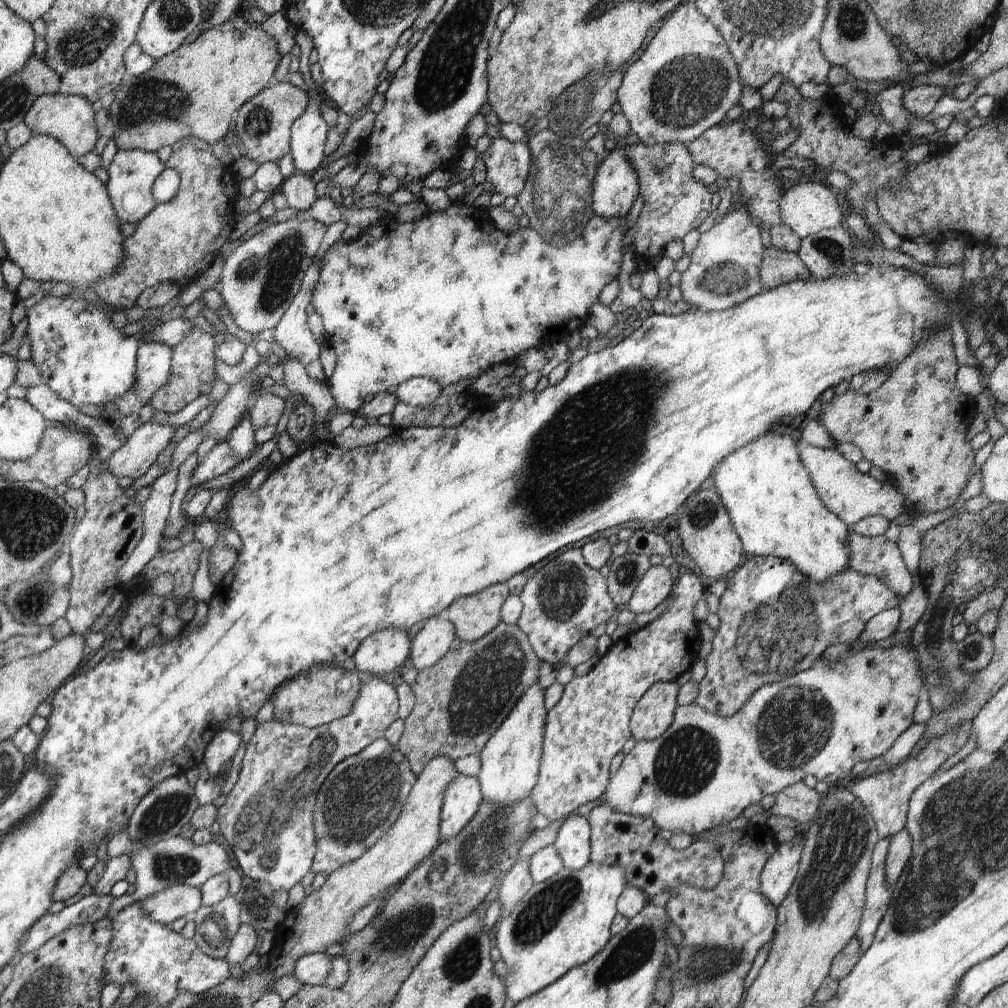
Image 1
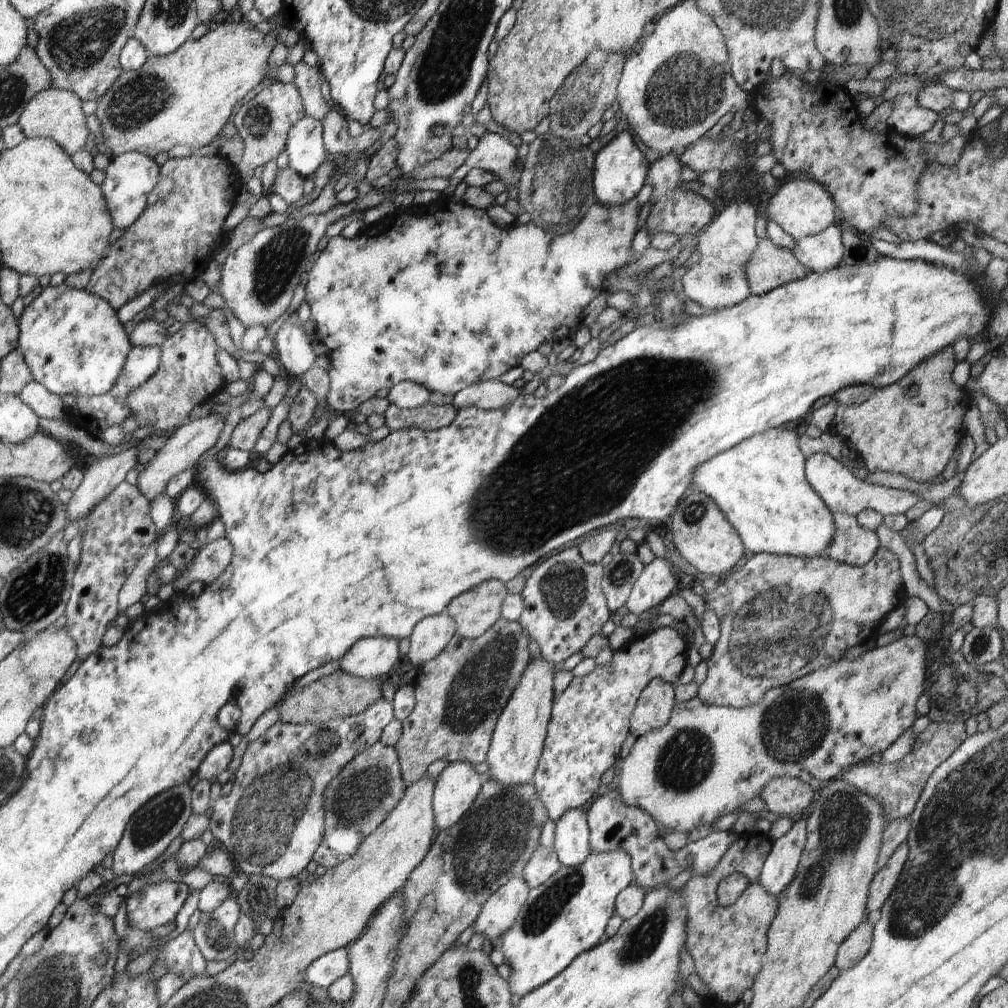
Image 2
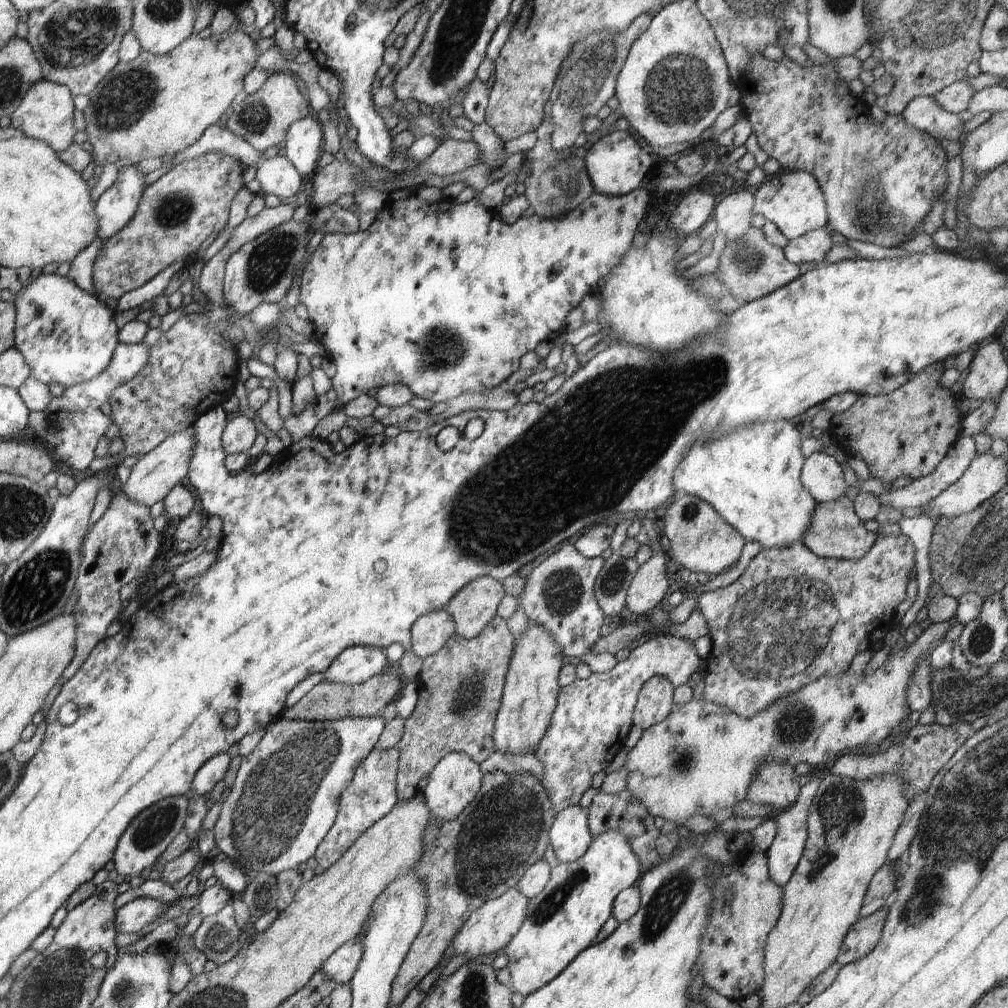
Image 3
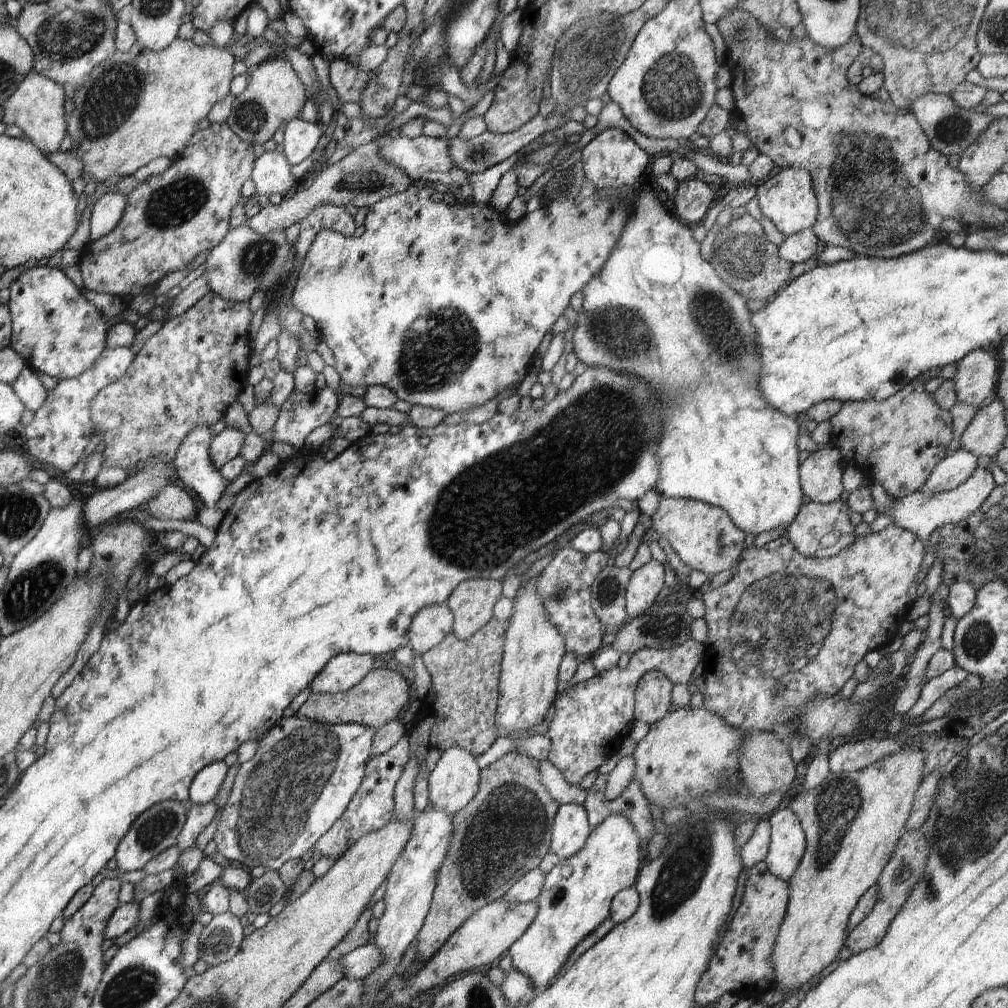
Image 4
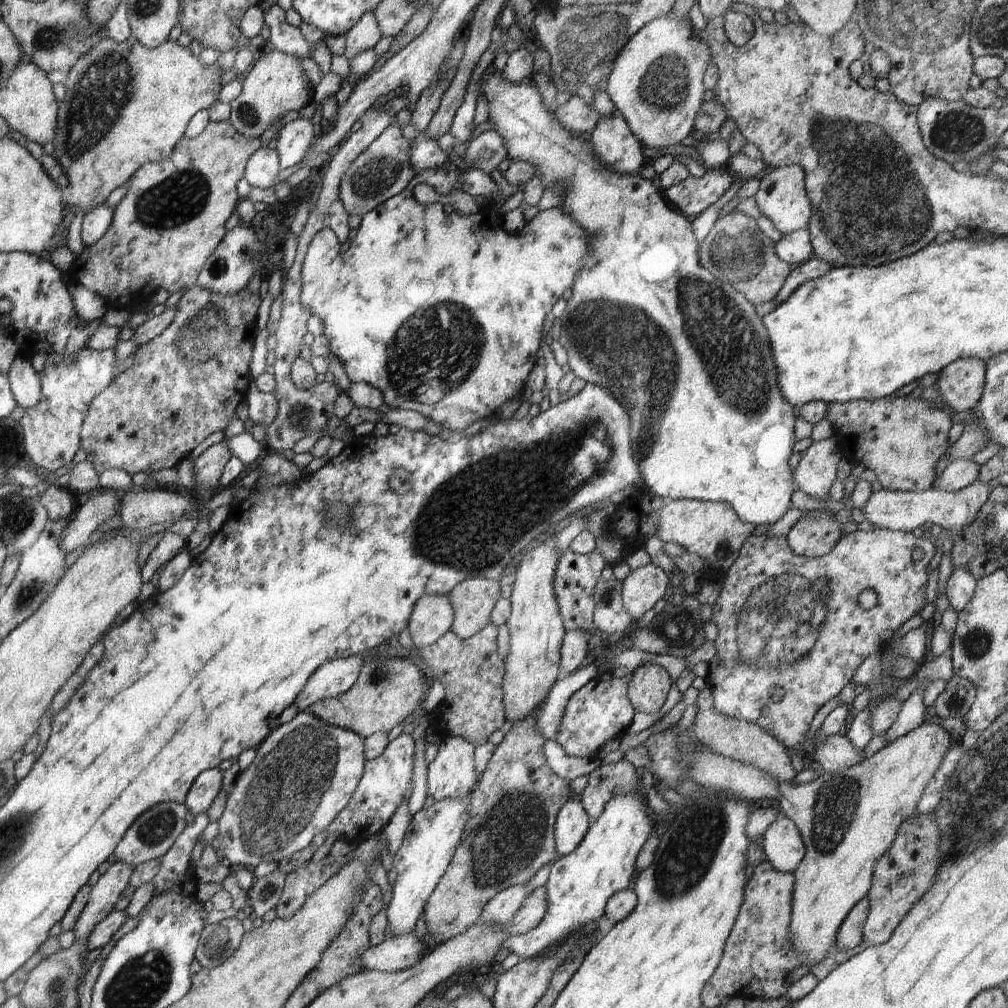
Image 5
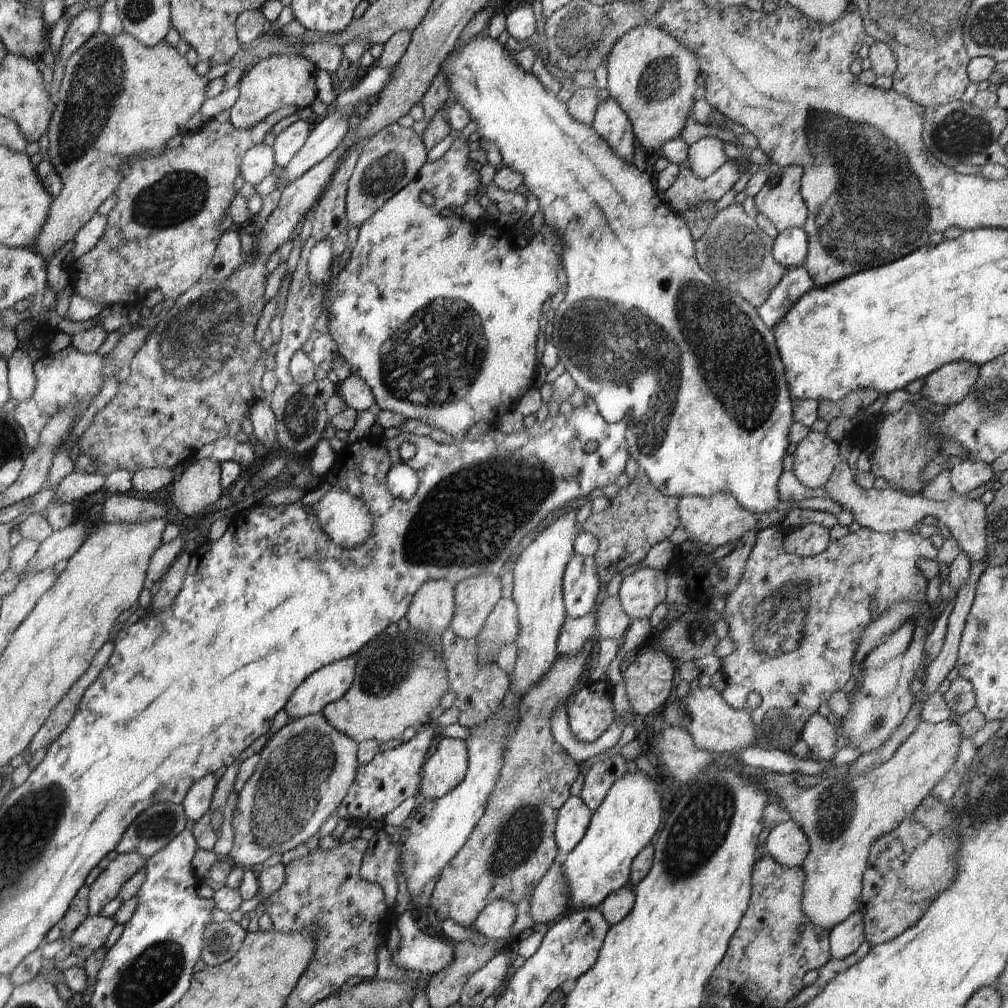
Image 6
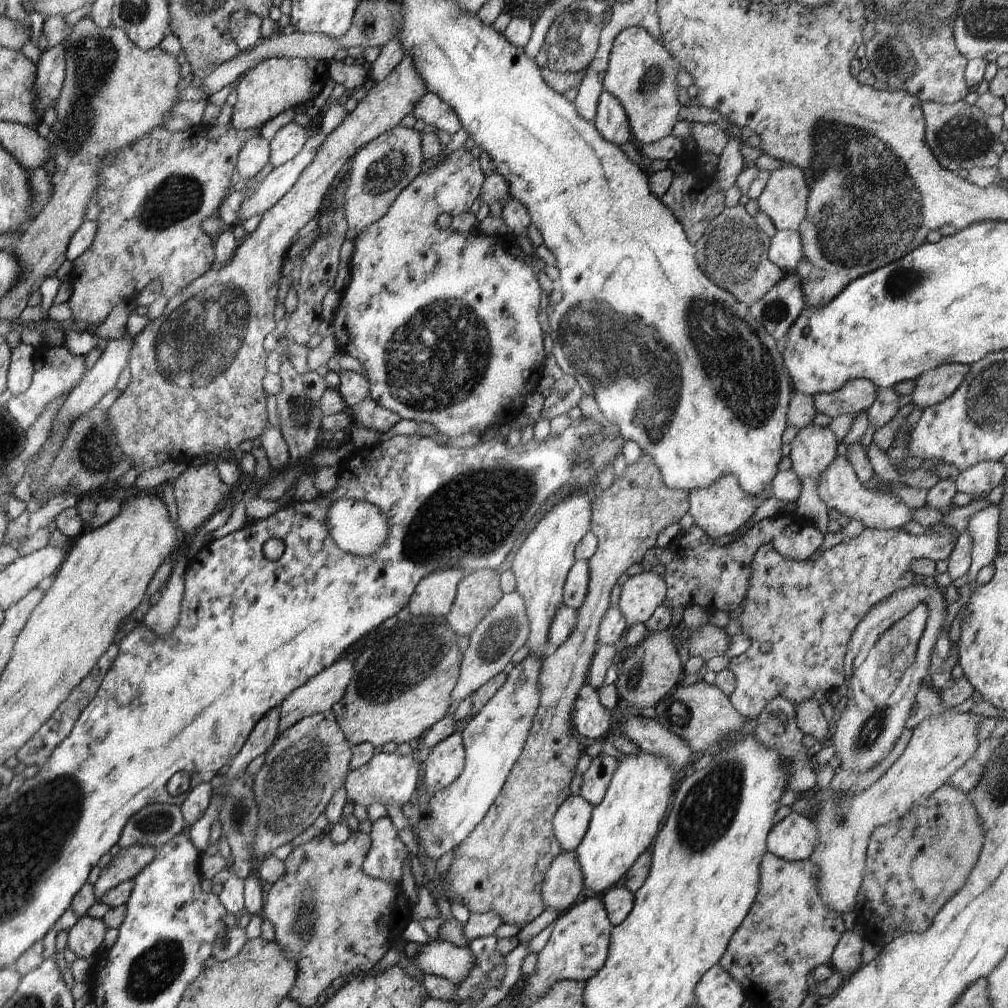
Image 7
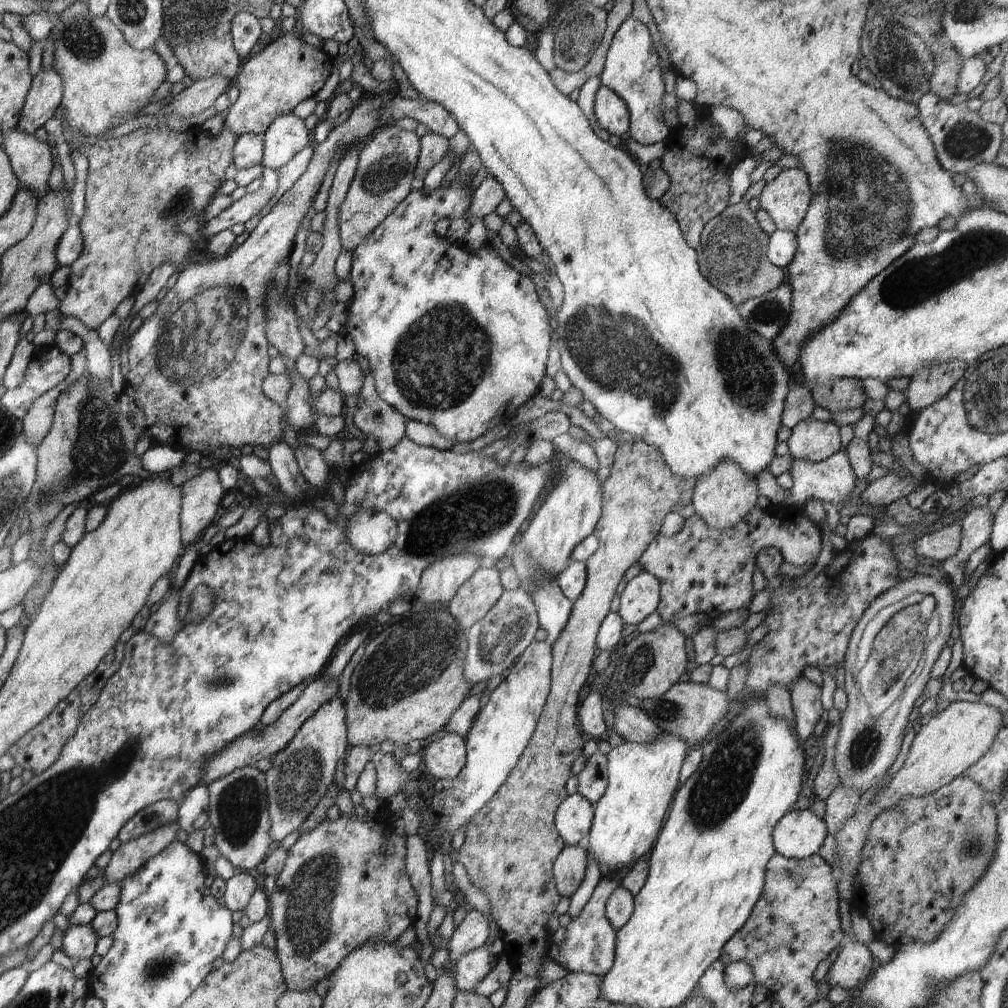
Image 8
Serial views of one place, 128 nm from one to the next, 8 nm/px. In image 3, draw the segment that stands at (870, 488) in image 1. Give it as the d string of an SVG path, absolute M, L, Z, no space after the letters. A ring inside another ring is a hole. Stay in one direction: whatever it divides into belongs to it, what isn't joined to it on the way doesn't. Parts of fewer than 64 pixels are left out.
M959 436L956 442L948 449L946 456L938 463L938 466L934 469L934 472L923 476L922 478L906 481L904 484L896 485L888 492L884 492L878 498L881 503L888 504L888 506L894 506L896 510L906 508L908 506L924 506L929 503L933 498L936 498L943 490L946 490L949 486L952 486L959 478L962 478L964 472L976 453L976 445L974 444L973 437ZM817 451L804 459L801 483L817 503L846 496L846 488L849 487L840 463L823 451Z

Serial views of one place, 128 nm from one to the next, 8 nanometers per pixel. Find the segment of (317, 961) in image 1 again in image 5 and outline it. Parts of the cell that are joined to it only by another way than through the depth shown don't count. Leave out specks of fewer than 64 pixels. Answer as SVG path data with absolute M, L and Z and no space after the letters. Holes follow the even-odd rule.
M415 932L402 936L388 936L384 942L370 946L362 956L360 964L364 971L399 972L416 966L422 959L422 943Z

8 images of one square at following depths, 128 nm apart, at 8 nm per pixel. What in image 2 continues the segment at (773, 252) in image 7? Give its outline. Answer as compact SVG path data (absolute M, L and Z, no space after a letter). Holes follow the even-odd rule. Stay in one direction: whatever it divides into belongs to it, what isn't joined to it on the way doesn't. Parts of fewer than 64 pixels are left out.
M840 224L830 225L817 235L801 238L791 250L796 260L809 272L823 273L841 264L843 255Z

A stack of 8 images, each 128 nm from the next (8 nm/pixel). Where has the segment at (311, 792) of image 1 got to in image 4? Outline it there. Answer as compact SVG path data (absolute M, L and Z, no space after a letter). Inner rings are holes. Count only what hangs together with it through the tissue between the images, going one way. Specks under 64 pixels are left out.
M296 715L282 718L258 741L254 757L239 767L213 836L218 852L247 870L264 866L278 871L286 861L300 859L344 814L356 794L371 757L375 732L376 728L356 723L333 725Z

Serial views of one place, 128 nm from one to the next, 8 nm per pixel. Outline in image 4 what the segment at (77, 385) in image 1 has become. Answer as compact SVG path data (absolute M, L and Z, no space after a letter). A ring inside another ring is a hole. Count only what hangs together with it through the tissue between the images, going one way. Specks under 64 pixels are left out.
M45 265L43 267L33 267L27 271L22 271L16 280L11 282L10 285L10 309L11 309L11 330L13 335L11 336L10 346L23 358L25 358L26 364L32 367L36 372L43 372L48 376L54 376L54 378L74 378L79 374L82 374L87 368L90 368L94 362L97 361L99 354L106 348L105 338L106 331L111 325L108 323L108 319L104 317L103 313L96 308L96 305L92 301L88 301L86 297L78 290L76 285L72 283L70 279L64 274L63 271L53 268L52 266Z

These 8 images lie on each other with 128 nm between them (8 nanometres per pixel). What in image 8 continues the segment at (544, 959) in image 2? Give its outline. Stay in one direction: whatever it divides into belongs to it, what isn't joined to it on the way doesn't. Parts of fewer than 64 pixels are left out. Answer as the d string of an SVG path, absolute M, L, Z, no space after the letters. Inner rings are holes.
M660 733L647 743L625 742L607 754L607 787L602 798L593 805L594 818L589 840L588 857L594 857L601 866L603 874L631 866L646 857L653 849L654 843L667 817L668 808L680 787L679 772L690 748L687 742L672 733Z

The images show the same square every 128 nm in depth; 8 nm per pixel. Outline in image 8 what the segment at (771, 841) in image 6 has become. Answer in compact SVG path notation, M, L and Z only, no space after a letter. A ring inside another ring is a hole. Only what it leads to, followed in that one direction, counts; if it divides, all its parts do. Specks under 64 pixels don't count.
M812 810L787 812L773 828L776 853L789 859L805 859L815 855L827 835L825 821Z

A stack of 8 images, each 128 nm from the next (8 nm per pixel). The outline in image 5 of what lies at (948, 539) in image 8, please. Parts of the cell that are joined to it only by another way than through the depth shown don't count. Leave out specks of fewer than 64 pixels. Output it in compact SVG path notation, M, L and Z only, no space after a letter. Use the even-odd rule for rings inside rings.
M876 528L876 530L870 530L870 532L858 530L851 534L843 534L842 538L836 542L836 546L832 548L830 554L819 558L807 558L796 555L788 545L786 537L770 538L770 536L766 535L751 535L749 538L746 538L734 564L728 568L728 571L723 572L722 591L712 606L711 621L714 622L718 635L714 640L716 656L710 660L706 680L710 694L712 694L714 710L718 714L722 714L722 716L738 718L757 725L765 732L768 732L768 734L772 734L788 750L791 750L798 742L802 742L815 714L826 702L840 695L846 684L852 681L854 672L862 665L862 662L872 655L880 655L885 651L886 644L892 638L892 634L896 633L904 623L925 608L928 571L933 565L932 560L938 559L939 555L935 551L933 544L934 539L932 537L920 539L910 532ZM868 589L874 590L878 595L878 602L872 610L864 610L858 602L859 595Z

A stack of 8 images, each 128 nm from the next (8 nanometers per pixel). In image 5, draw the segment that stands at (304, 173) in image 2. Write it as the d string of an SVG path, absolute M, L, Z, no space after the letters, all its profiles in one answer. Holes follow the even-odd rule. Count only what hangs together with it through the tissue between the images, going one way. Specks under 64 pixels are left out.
M298 119L287 122L281 128L281 135L273 143L280 157L281 170L302 162L316 135L313 120Z

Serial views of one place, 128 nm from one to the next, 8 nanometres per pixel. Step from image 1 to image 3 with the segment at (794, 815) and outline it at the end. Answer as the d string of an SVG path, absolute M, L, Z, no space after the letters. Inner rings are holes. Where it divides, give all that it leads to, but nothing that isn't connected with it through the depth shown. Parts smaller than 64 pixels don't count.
M768 761L754 773L748 799L754 804L770 805L783 812L796 802L800 789L794 768L786 763Z

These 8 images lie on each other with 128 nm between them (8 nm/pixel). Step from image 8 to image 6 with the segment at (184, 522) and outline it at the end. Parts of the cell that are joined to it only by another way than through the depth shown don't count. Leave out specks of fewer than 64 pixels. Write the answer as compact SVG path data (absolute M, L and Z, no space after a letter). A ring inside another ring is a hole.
M192 459L190 467L173 483L171 500L188 517L206 511L225 494L221 489L220 463L212 460Z

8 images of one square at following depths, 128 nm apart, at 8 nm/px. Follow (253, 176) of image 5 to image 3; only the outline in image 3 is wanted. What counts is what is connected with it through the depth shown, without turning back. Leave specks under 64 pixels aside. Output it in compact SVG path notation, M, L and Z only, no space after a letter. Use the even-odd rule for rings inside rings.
M284 155L263 158L257 164L255 177L260 181L262 194L274 194L280 199L296 196L306 186L304 178Z

